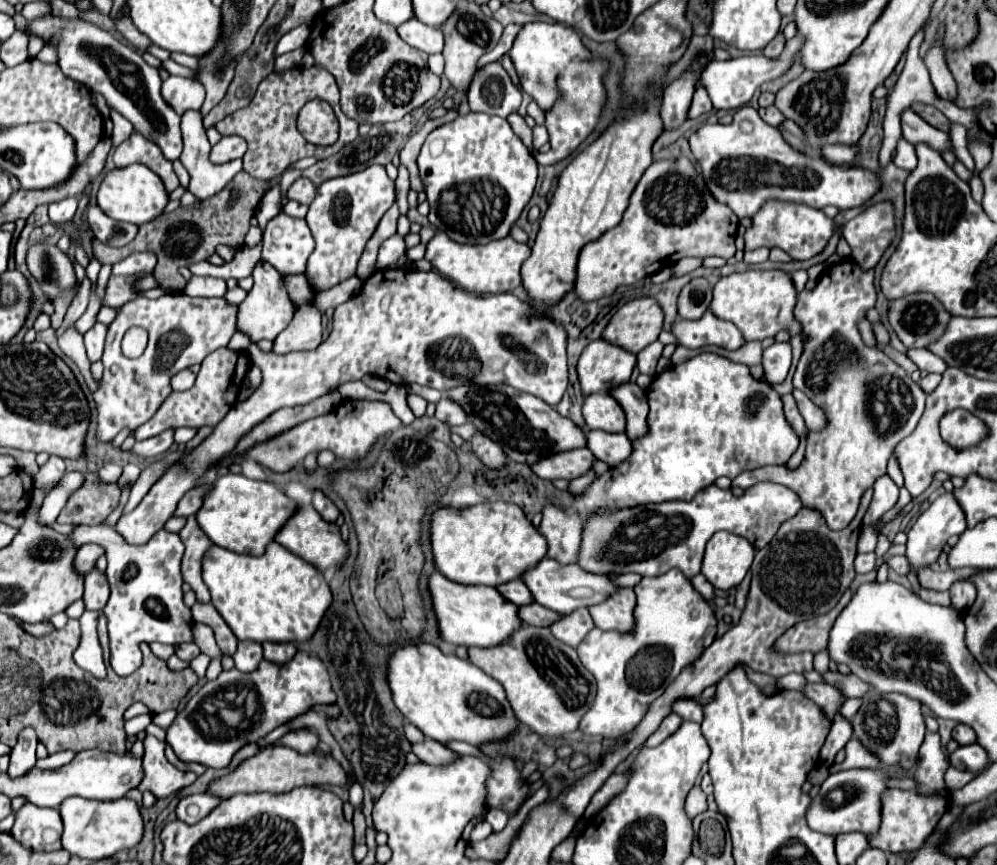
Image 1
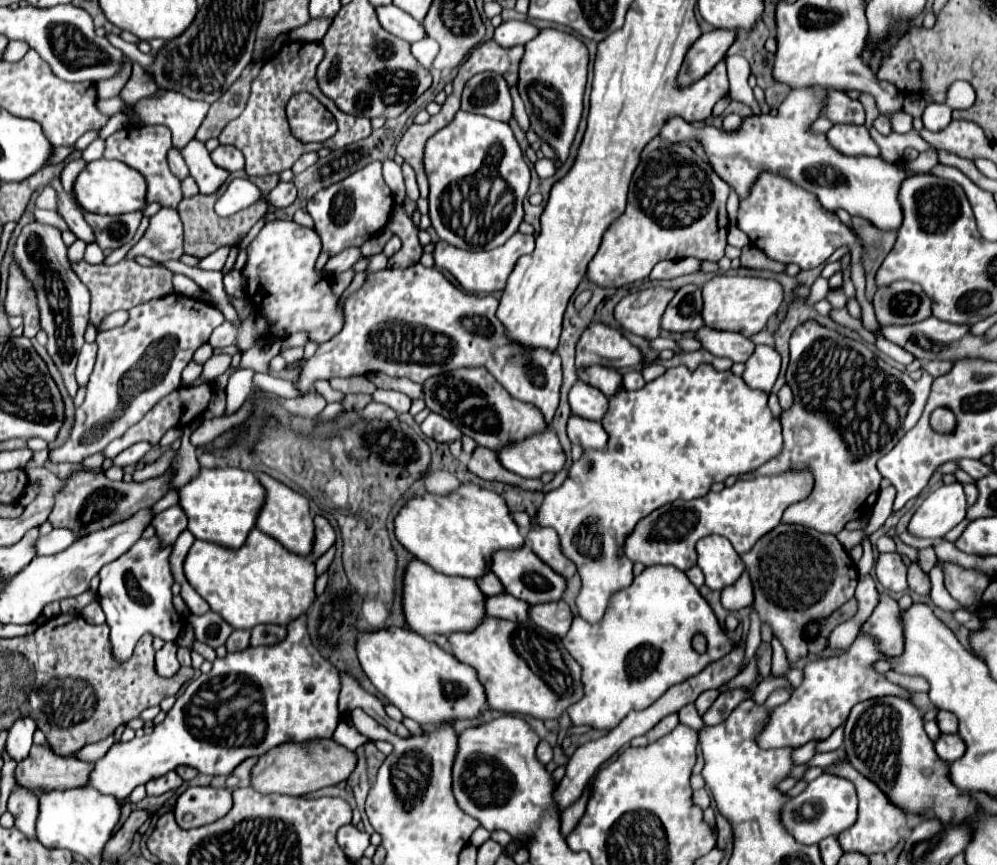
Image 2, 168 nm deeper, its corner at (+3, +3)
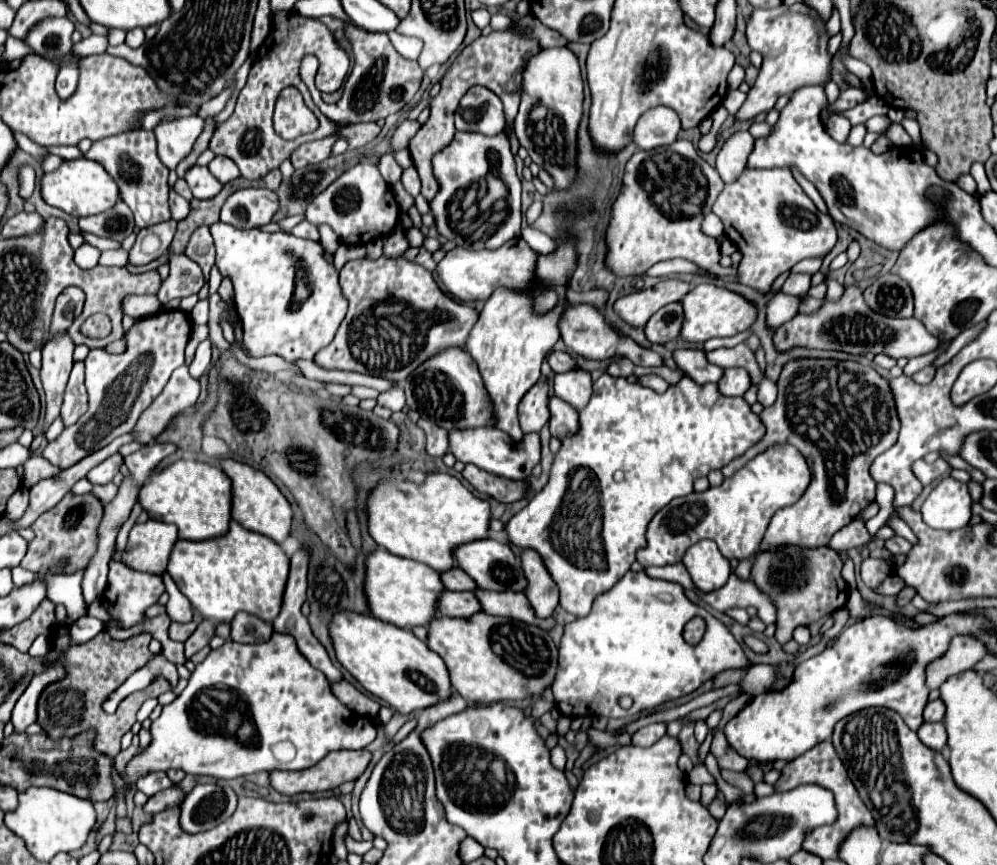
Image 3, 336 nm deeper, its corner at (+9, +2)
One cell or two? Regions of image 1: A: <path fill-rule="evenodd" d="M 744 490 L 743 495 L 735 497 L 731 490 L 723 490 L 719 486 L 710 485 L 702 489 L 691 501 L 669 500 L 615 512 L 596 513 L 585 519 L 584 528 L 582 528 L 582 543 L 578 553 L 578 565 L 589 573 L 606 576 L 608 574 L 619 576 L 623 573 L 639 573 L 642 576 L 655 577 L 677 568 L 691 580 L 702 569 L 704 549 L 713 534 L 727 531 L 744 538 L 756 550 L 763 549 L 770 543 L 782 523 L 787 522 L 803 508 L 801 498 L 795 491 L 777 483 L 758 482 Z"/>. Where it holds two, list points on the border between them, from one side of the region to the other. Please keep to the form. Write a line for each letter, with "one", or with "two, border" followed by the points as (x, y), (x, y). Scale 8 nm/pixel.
A: one

